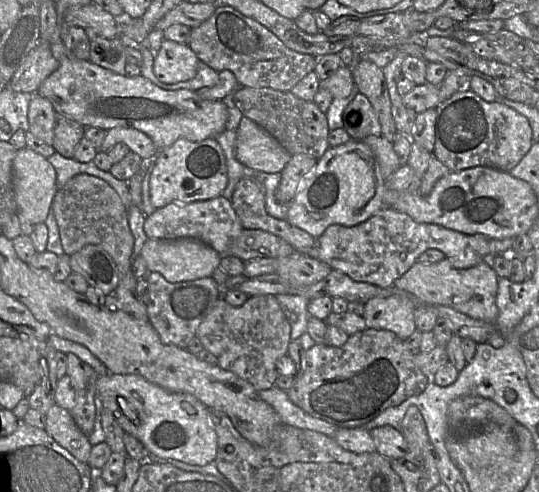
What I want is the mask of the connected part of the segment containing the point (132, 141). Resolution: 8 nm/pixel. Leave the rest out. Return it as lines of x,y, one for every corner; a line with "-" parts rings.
113,128
105,133
105,138
100,151
108,152
116,144
122,143
128,146
130,152
141,157
141,159
154,158
158,151
152,140
143,132
131,128

